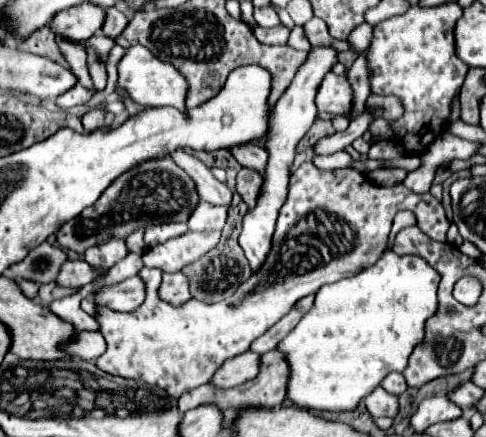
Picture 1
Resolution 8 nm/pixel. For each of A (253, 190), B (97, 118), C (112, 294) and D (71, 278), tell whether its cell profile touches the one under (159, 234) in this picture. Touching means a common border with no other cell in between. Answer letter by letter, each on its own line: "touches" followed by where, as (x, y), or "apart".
A: apart
B: apart
C: apart
D: apart

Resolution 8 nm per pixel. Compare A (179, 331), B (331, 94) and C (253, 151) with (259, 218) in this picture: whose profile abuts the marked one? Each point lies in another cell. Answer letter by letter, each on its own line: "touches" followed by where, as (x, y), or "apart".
A: touches (275, 226)
B: touches (318, 89)
C: touches (267, 161)

